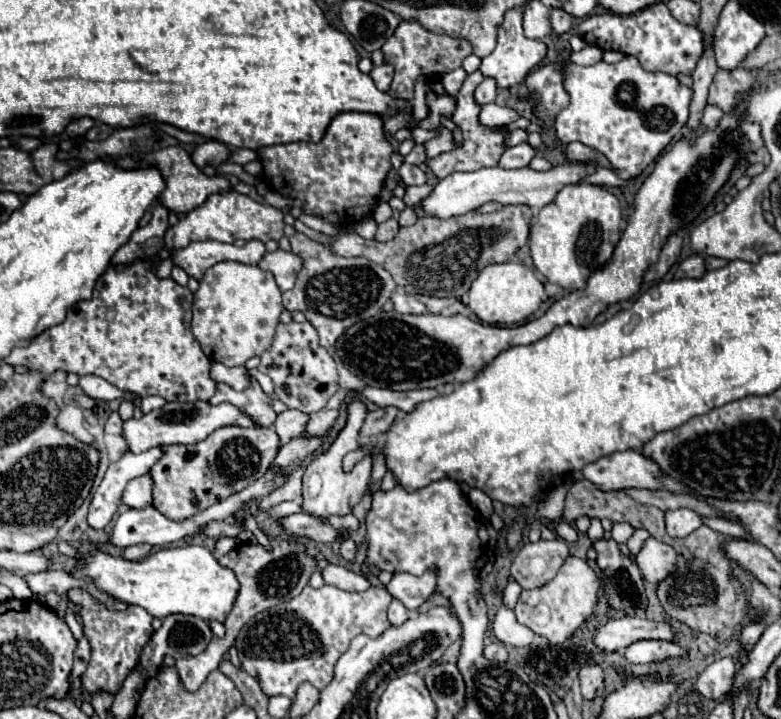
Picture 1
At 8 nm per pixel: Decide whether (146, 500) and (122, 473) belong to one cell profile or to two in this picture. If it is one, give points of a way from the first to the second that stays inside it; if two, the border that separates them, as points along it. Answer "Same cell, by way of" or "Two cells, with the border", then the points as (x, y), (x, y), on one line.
Two cells, with the border (122, 507), (120, 500), (122, 494), (124, 493), (124, 490), (126, 489), (126, 486), (134, 478), (149, 474)

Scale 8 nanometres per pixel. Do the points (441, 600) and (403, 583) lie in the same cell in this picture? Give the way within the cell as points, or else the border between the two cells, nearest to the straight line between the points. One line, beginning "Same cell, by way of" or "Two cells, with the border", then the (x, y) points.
Two cells, with the border (413, 613), (436, 591)

